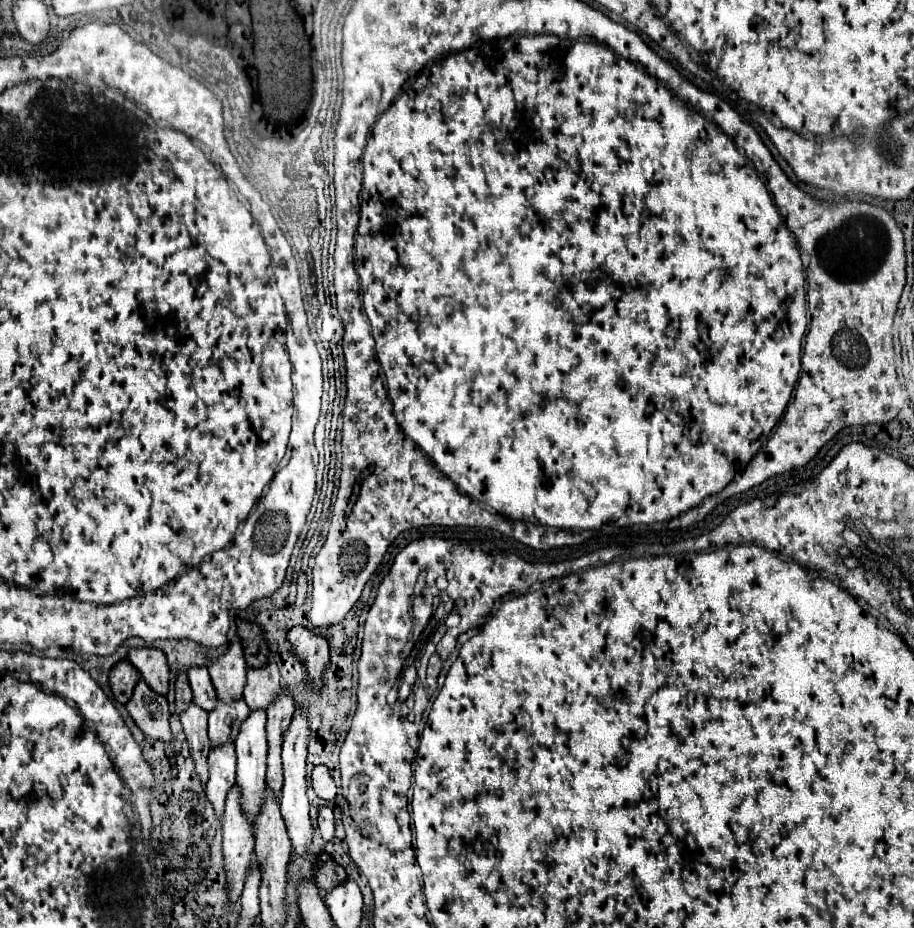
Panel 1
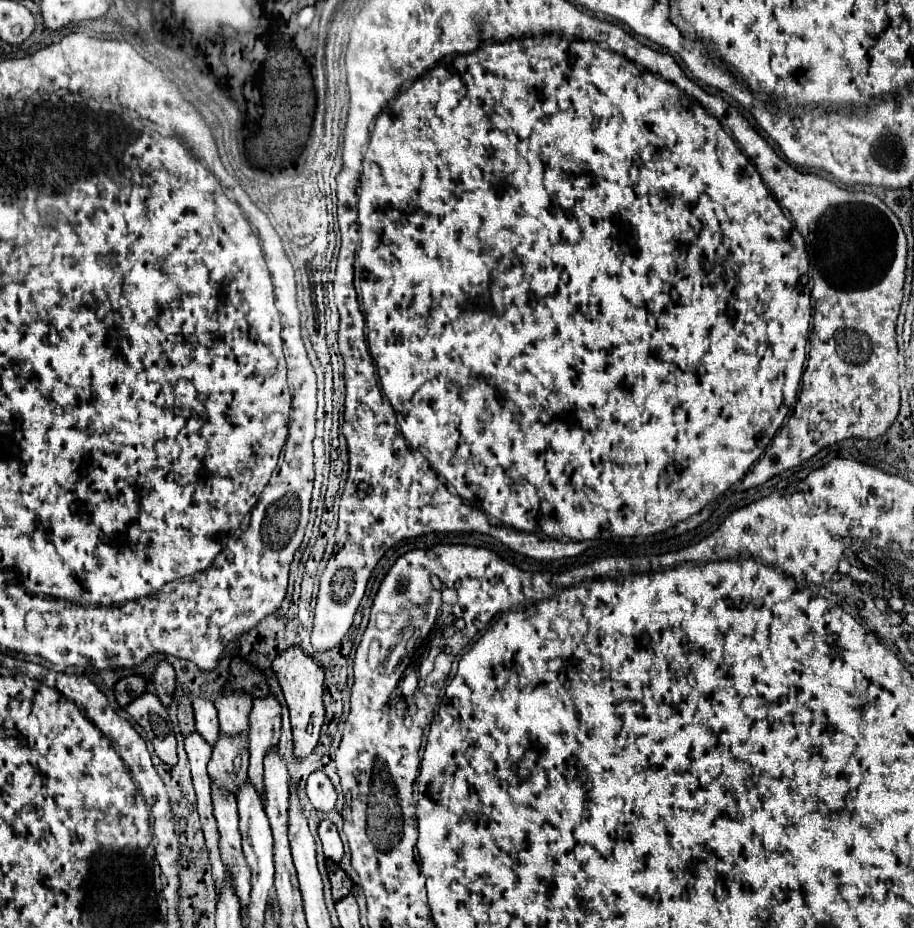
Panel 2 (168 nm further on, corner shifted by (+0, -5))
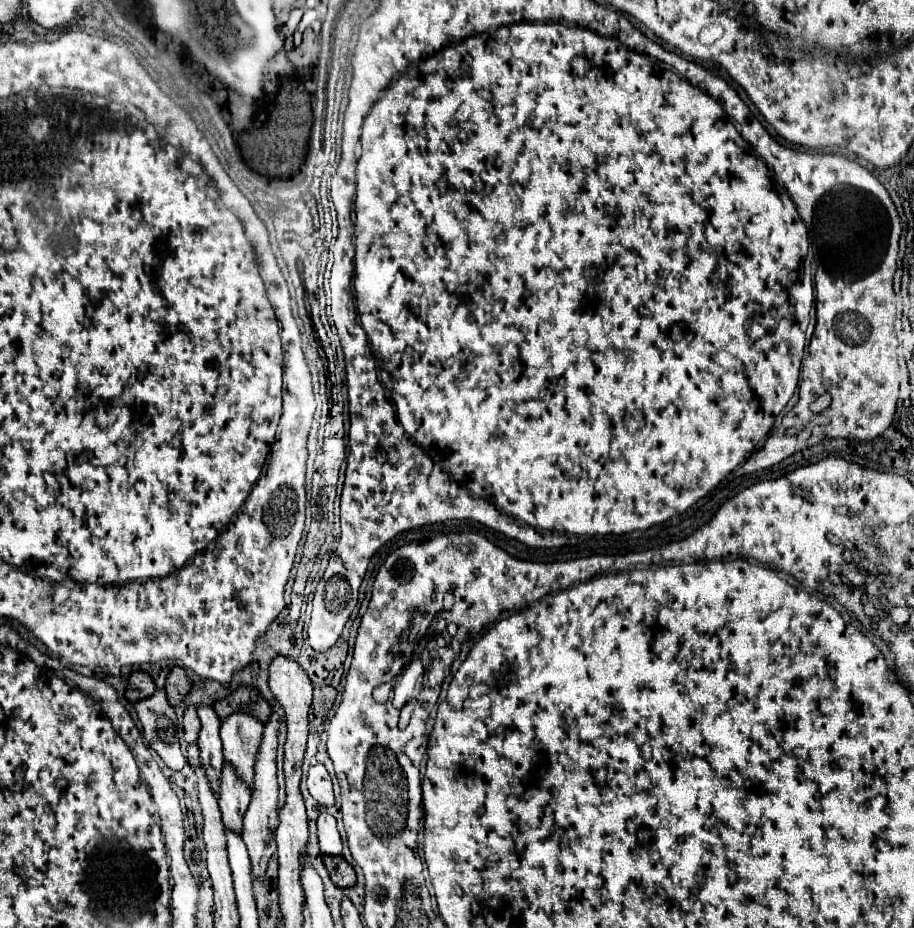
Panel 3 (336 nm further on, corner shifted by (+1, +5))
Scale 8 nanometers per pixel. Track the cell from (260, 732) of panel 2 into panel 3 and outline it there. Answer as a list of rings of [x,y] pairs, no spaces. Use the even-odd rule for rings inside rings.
[[[273,713],[271,719],[267,719],[265,729],[263,729],[263,737],[261,737],[261,745],[257,749],[257,757],[255,757],[255,779],[253,779],[253,797],[249,803],[249,809],[243,817],[243,841],[249,849],[249,857],[251,857],[251,865],[253,865],[253,875],[261,877],[267,869],[267,863],[271,859],[271,855],[277,851],[275,847],[275,823],[277,819],[277,769],[275,769],[275,755],[277,755],[277,731],[281,725],[281,717],[277,713]]]

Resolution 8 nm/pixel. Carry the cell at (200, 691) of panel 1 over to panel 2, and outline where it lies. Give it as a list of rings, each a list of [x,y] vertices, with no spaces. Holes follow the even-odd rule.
[[[192,697],[194,703],[194,715],[196,715],[196,731],[208,741],[208,745],[214,745],[218,741],[218,711],[212,701],[204,701],[202,697]]]

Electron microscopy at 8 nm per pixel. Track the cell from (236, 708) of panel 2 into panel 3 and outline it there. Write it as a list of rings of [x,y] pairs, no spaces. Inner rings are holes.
[[[233,713],[221,721],[221,741],[225,759],[235,765],[237,773],[253,785],[253,761],[261,741],[263,723],[245,713]]]

